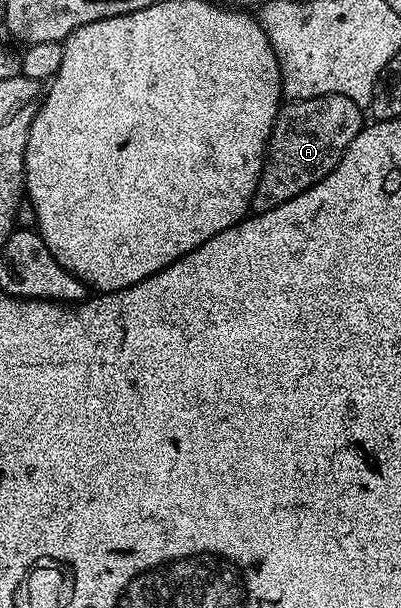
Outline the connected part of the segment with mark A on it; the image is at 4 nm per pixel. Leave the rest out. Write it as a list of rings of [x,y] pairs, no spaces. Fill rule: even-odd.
[[[321,95],[317,99],[287,101],[280,108],[271,128],[271,137],[267,140],[267,152],[263,158],[263,174],[260,175],[255,188],[251,209],[255,213],[264,213],[273,207],[281,207],[281,203],[301,195],[321,181],[325,175],[329,175],[329,171],[333,171],[333,167],[349,147],[349,143],[353,143],[359,130],[364,128],[365,120],[363,121],[359,113],[362,113],[361,107],[345,95]]]

